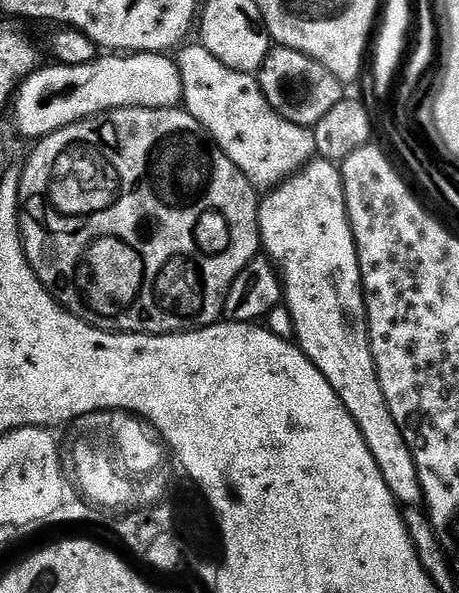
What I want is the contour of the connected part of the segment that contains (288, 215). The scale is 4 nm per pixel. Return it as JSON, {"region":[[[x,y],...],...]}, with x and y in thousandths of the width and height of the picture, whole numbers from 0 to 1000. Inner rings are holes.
{"region":[[[688,266],[577,331],[584,332],[566,337],[566,408],[584,437],[606,447],[617,479],[614,499],[638,536],[643,578],[662,592],[680,616],[706,632],[710,644],[719,644],[728,664],[736,664],[736,671],[771,705],[797,752],[806,752],[806,766],[815,766],[815,779],[824,779],[824,793],[832,793],[832,806],[841,806],[841,820],[854,828],[863,848],[889,860],[904,858],[924,850],[924,828],[893,752],[871,717],[863,713],[861,702],[841,685],[841,671],[832,671],[832,651],[824,644],[819,612],[802,568],[802,524],[793,508],[776,410],[749,339],[749,298],[725,272]]]}

